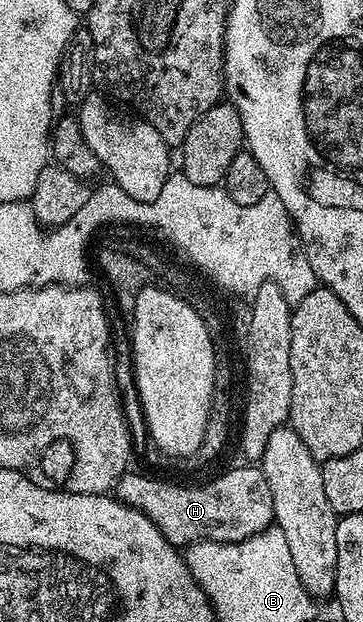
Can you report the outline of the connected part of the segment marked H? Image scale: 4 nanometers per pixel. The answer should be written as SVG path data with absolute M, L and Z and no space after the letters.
M246 465L250 466L226 470L203 486L177 486L146 474L127 472L116 483L116 497L144 512L173 546L185 548L194 542L239 542L264 532L275 521L272 492L264 472L257 465Z

